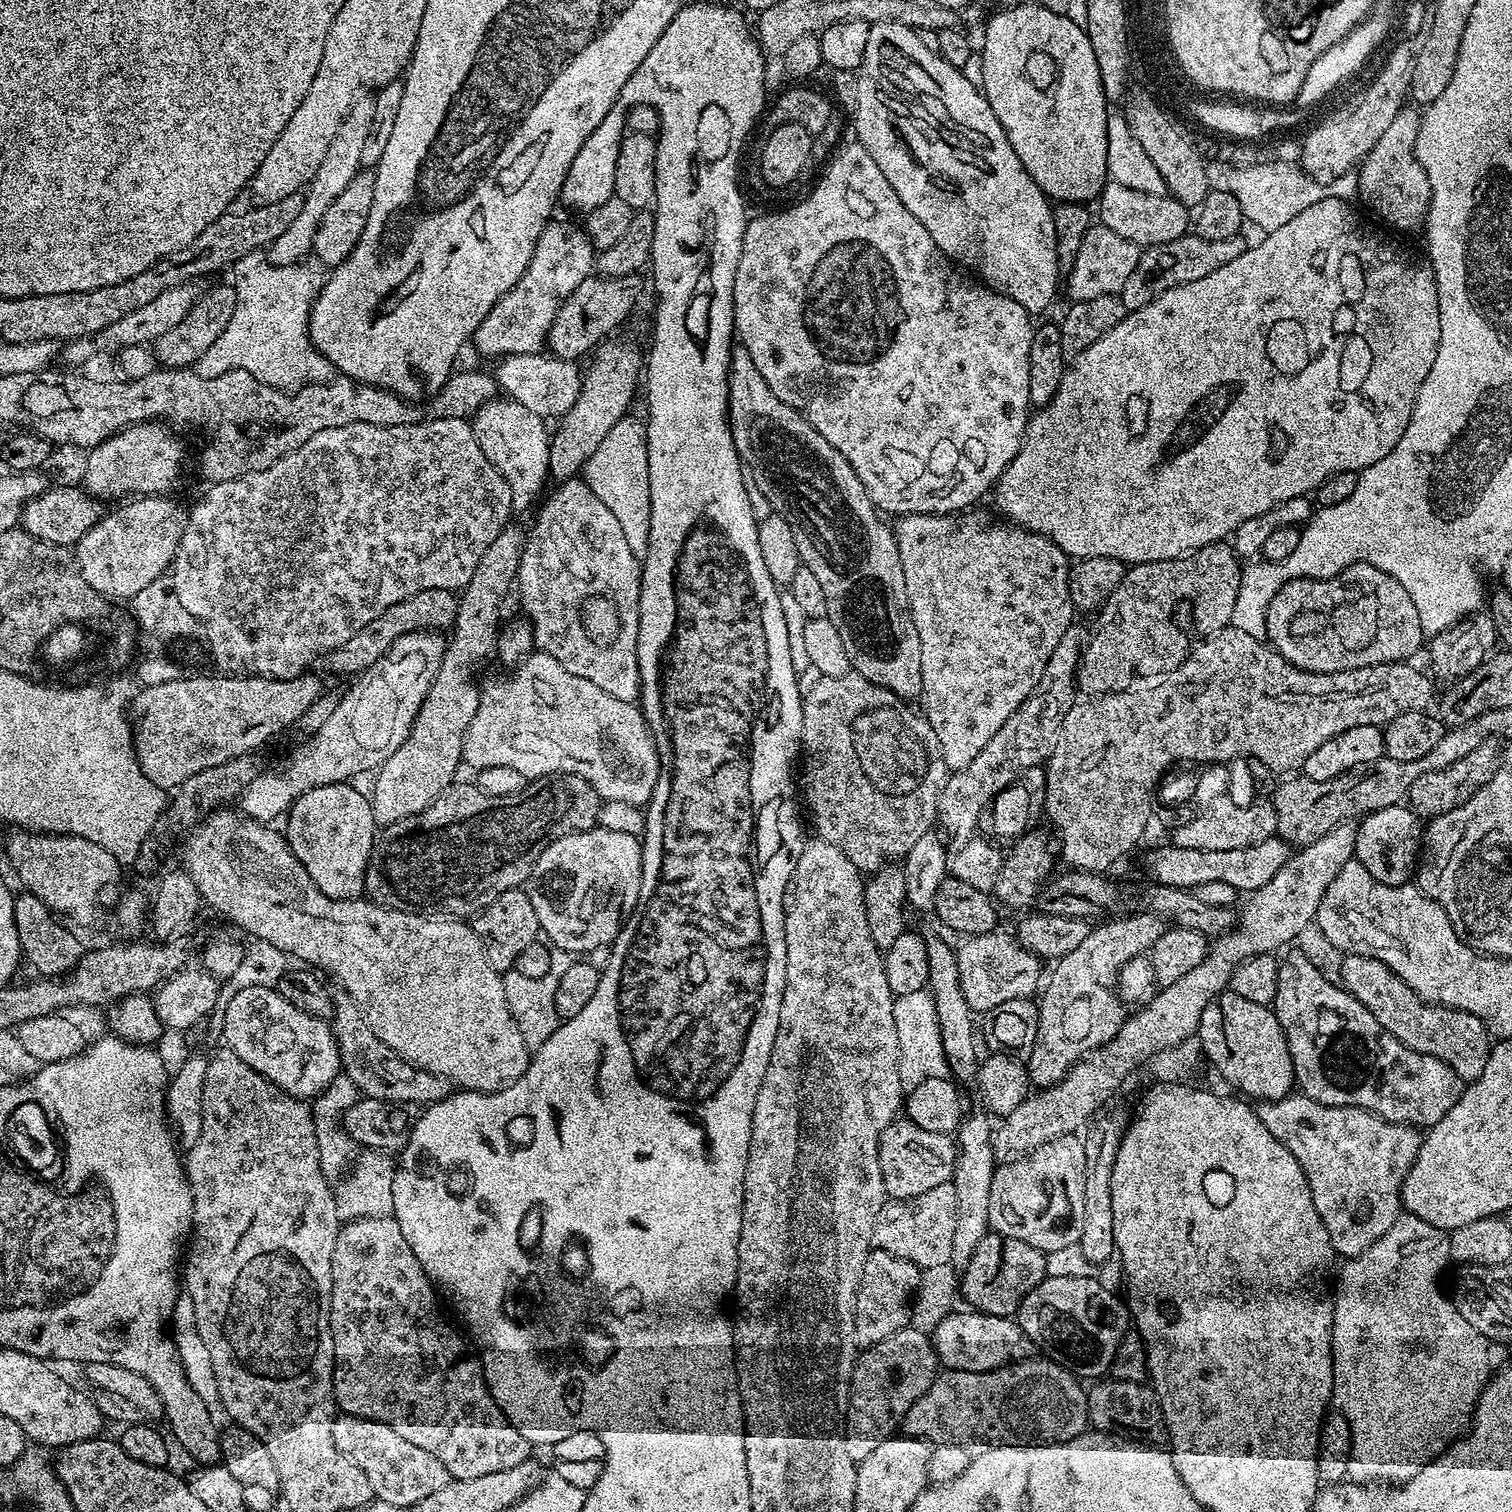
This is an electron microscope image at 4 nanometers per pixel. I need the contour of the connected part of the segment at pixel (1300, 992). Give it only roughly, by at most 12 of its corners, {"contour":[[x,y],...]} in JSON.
{"contour":[[1300,952],[1274,1011],[1316,1104],[1427,1130],[1458,1102],[1410,1050]]}

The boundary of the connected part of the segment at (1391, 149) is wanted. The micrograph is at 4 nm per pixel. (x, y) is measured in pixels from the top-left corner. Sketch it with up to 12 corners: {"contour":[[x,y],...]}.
{"contour":[[1405,106],[1359,165],[1364,200],[1400,232],[1423,229],[1432,191]]}

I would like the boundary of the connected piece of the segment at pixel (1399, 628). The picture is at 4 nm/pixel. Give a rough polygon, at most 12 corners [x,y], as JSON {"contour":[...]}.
{"contour":[[1351,564],[1290,580],[1271,647],[1307,672],[1412,658],[1406,590]]}

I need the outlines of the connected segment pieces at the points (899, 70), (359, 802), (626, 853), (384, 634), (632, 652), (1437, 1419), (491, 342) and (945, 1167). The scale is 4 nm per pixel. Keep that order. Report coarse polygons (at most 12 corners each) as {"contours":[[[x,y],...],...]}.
{"contours":[[[873,23],[855,139],[949,260],[1029,314],[1053,205],[983,91]],[[341,782],[286,813],[322,894],[361,895],[378,840],[371,799]],[[594,827],[526,891],[564,954],[607,949],[636,910],[641,841]],[[422,590],[327,653],[332,672],[359,674],[396,639],[446,630],[455,591]],[[583,479],[545,502],[515,591],[537,649],[640,694],[642,560]],[[1401,1214],[1334,1288],[1353,1457],[1413,1476],[1505,1363]],[[550,222],[530,266],[482,318],[484,356],[536,354],[593,275],[587,231]],[[897,1118],[882,1130],[885,1193],[909,1200],[951,1181],[956,1142]]]}

